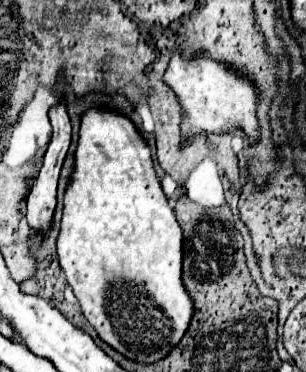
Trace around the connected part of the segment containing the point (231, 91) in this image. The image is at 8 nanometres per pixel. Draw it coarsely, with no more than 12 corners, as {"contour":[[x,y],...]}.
{"contour":[[205,56],[163,76],[183,138],[241,128],[259,138],[255,86]]}

